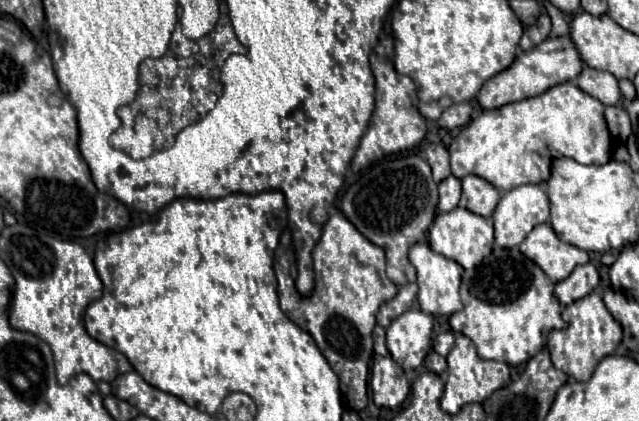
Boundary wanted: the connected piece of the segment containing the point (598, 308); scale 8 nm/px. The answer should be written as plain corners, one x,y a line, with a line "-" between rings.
590,292
588,296
572,302
562,311
562,318
568,322
566,330
552,330
548,336
548,350
552,364
562,370
566,376
582,382
592,376
594,366
608,354
614,352
614,348
622,340
622,328
620,324
610,316
610,312
604,306
604,300
598,292

